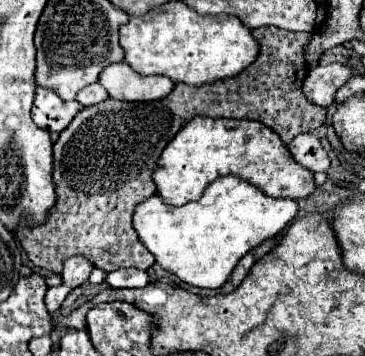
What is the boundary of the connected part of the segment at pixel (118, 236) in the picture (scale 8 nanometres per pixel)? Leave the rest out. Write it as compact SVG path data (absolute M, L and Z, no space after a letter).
M258 27L252 29L254 39L260 43L258 59L246 67L240 75L230 79L220 79L208 85L192 87L186 83L176 83L174 91L150 103L128 103L118 99L106 99L98 105L84 107L72 123L60 133L58 145L54 143L54 187L56 187L56 205L48 211L46 223L34 225L32 219L22 215L16 231L16 239L28 253L30 261L36 267L50 269L52 273L62 271L62 261L70 255L84 255L96 267L104 271L114 271L120 267L136 267L148 269L154 265L152 253L138 239L136 229L132 227L134 209L144 203L148 197L156 195L156 183L152 181L152 173L156 163L164 151L164 147L176 137L176 133L196 115L206 117L232 117L232 119L252 119L260 121L266 127L274 129L284 143L290 143L300 133L310 133L318 129L326 121L326 107L310 103L302 91L302 83L308 75L306 47L310 45L314 33L294 33L274 27Z

